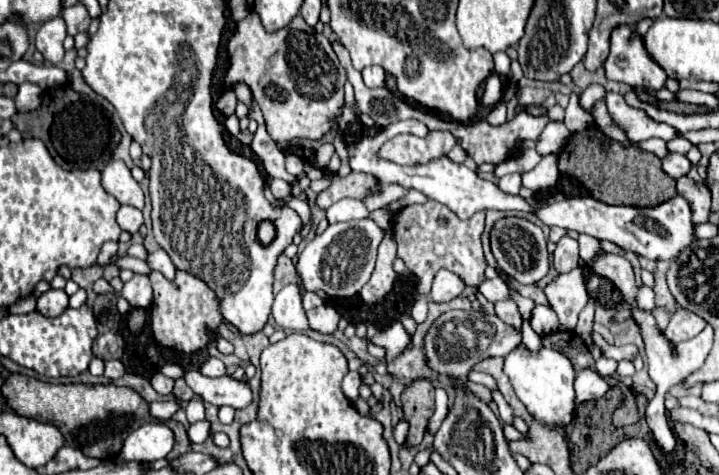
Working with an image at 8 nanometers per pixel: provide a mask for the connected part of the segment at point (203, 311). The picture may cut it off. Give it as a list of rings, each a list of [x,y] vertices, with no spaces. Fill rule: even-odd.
[[[152,270],[148,278],[154,290],[154,302],[148,310],[148,326],[158,344],[172,352],[194,354],[216,342],[218,348],[222,344],[222,354],[232,352],[232,344],[218,334],[218,326],[224,324],[224,320],[220,312],[220,300],[216,300],[216,294],[208,288],[208,284],[184,270],[176,270],[174,280],[164,278],[164,274],[156,270]]]

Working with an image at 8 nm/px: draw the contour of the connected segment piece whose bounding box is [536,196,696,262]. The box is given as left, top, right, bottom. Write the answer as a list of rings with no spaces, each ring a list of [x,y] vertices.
[[[592,196],[568,198],[560,202],[548,202],[536,210],[536,216],[548,226],[560,226],[566,230],[576,230],[580,234],[590,234],[598,240],[608,240],[624,250],[630,250],[648,260],[672,260],[688,244],[694,242],[694,224],[688,202],[682,196],[674,196],[664,204],[636,208],[636,206],[610,206]]]

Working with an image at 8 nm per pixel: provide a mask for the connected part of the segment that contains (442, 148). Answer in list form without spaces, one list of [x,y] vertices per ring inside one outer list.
[[[432,130],[422,138],[400,134],[382,146],[378,156],[396,164],[428,164],[440,156],[446,156],[454,144],[456,138],[448,130]]]

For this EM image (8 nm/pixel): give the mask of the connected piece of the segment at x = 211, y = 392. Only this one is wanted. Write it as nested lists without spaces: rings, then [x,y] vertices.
[[[188,370],[184,376],[186,384],[194,390],[196,396],[200,396],[204,402],[214,406],[232,406],[232,408],[244,408],[252,400],[252,392],[246,386],[246,382],[238,382],[230,376],[220,378],[208,378],[200,370]]]

